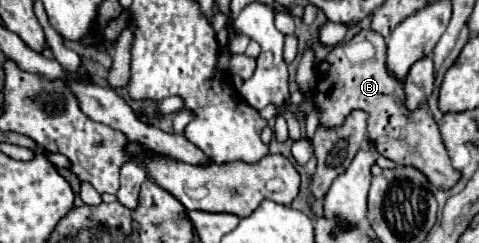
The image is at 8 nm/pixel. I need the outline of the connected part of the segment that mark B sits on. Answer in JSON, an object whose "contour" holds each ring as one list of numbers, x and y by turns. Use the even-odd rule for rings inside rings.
{"contour":[[359,31,351,43,357,41,369,41,377,55,367,61,351,61,347,57,345,45,335,45,327,57,329,71,319,79,313,101,319,111,319,127,333,129,337,125,343,125,345,117,353,109,363,109,367,113,367,135,373,145,377,145,377,153,385,159,395,161,397,165,415,167,435,185,443,189,451,189,459,181,459,171,451,167,451,159,445,151,445,145,441,141,441,133,437,123,433,121,433,115,425,105,417,107,415,111,409,111,405,105,405,91,403,81,397,81,387,71,387,45,385,39,373,31]]}

